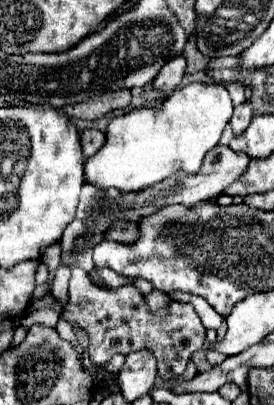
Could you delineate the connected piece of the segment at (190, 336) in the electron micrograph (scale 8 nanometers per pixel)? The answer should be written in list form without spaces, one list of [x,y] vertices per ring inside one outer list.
[[[72,268],[70,278],[70,304],[68,312],[62,314],[70,324],[78,324],[90,336],[90,360],[94,364],[106,364],[114,354],[130,354],[142,348],[154,352],[158,360],[158,374],[164,380],[176,380],[192,352],[202,348],[206,336],[206,328],[200,322],[200,316],[192,308],[192,304],[172,302],[164,312],[150,314],[144,306],[142,294],[134,286],[122,286],[118,290],[106,290],[90,282],[88,272],[80,268]]]

